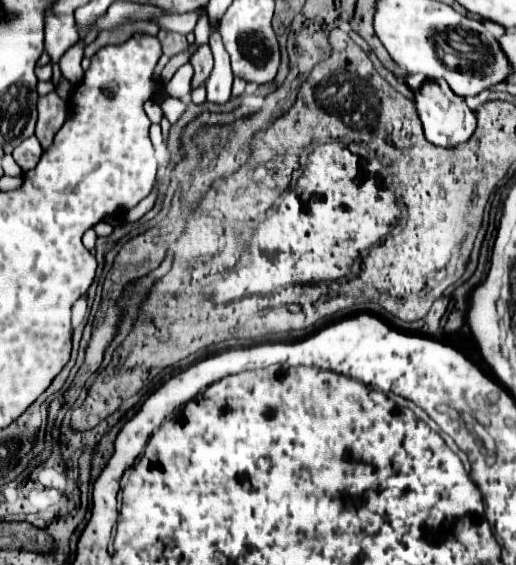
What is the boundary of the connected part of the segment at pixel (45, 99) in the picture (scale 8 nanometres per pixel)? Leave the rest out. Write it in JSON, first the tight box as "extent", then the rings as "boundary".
{"extent":[35,92,67,150],"boundary":[[[49,92],[45,96],[39,96],[37,112],[39,112],[39,120],[37,120],[35,134],[41,146],[47,150],[53,144],[53,136],[59,132],[59,128],[65,122],[67,108],[65,102],[55,92]]]}

